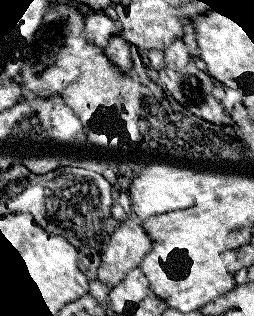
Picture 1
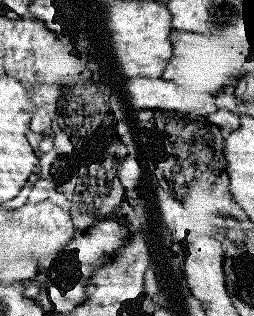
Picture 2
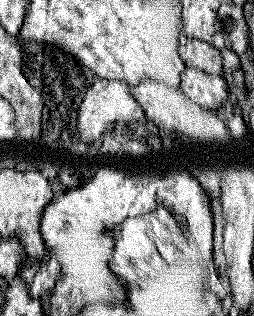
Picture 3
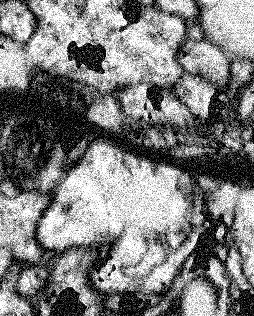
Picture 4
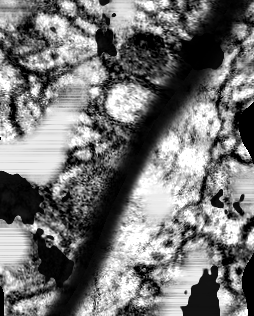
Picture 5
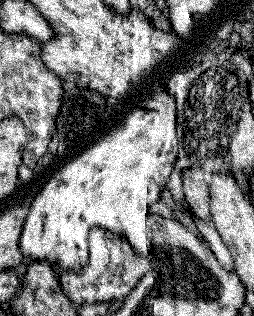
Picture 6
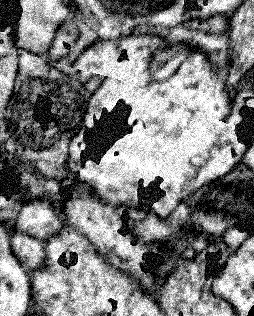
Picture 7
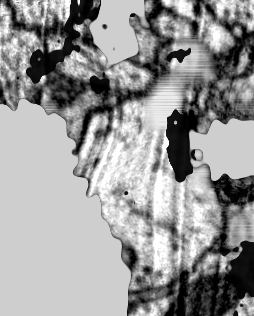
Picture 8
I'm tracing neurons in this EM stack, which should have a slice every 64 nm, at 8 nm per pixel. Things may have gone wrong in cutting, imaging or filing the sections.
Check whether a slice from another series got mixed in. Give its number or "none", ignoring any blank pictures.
5

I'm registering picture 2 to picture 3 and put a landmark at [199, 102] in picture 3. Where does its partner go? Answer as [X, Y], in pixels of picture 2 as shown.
[176, 79]

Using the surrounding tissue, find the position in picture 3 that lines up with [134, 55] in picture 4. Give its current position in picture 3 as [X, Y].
[131, 41]

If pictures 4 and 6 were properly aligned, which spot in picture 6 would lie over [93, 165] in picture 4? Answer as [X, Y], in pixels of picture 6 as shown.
[62, 188]

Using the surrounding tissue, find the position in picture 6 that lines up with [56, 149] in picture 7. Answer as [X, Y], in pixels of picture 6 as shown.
[189, 86]

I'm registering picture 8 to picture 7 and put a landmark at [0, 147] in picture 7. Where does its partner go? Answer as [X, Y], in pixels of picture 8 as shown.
[253, 112]

